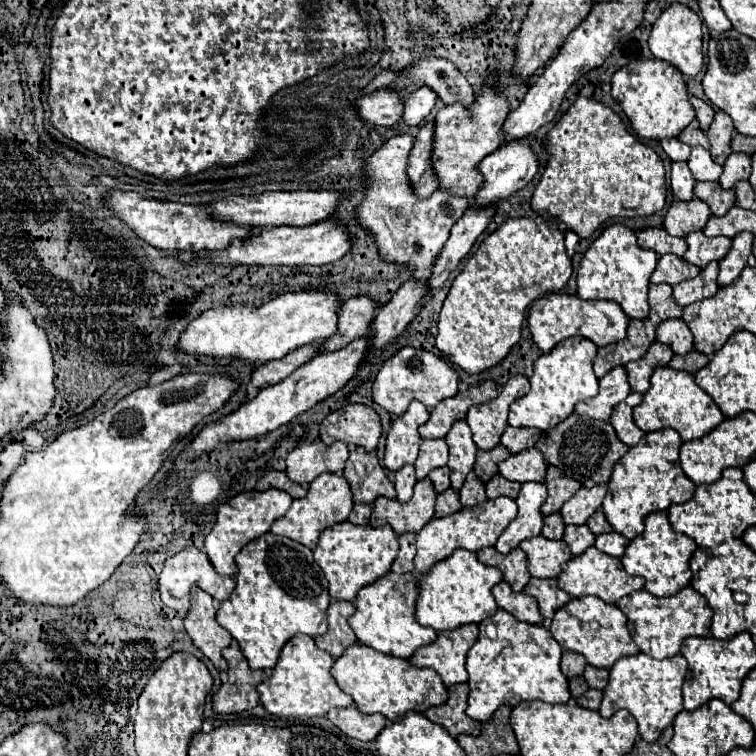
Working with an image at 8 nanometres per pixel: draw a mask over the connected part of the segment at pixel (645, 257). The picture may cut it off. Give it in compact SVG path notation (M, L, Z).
M623 224L607 226L597 240L587 248L577 270L577 294L585 300L613 300L629 318L645 318L649 276L657 266L657 254L637 246L637 238L631 228Z

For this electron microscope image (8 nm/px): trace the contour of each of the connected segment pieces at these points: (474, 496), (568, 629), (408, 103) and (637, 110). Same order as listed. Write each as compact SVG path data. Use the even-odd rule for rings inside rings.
M469 472L469 474L467 474L467 480L465 480L463 488L459 490L459 496L461 496L461 504L463 504L463 506L475 506L475 504L481 504L483 500L487 500L487 496L485 496L485 486L483 486L483 482L475 476L475 472Z
M597 596L573 598L569 604L559 608L551 620L549 632L563 650L583 654L585 660L597 668L611 668L619 658L639 652L639 648L631 640L631 634L627 630L627 618L623 616L623 612L617 606L605 604Z
M417 88L415 92L411 92L405 100L405 110L403 110L403 120L407 126L417 126L421 124L429 112L433 110L437 102L435 92L431 92L431 88Z
M657 58L633 60L613 74L611 84L613 84L611 94L615 102L623 108L623 112L631 120L633 130L643 138L659 140L677 136L695 118L695 110L689 104L683 74L669 62Z

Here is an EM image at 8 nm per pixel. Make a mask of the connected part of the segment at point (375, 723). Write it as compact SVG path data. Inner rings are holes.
M355 706L331 708L327 712L327 718L349 738L357 738L363 742L375 740L375 736L387 724L387 718L383 714L363 714Z

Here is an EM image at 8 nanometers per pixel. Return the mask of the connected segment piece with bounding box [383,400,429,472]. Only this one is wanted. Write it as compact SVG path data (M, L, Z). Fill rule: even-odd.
M413 400L409 408L391 422L391 430L385 440L385 458L383 464L389 470L399 470L405 464L413 464L417 460L417 450L421 444L421 436L417 428L429 420L429 412L419 400Z

